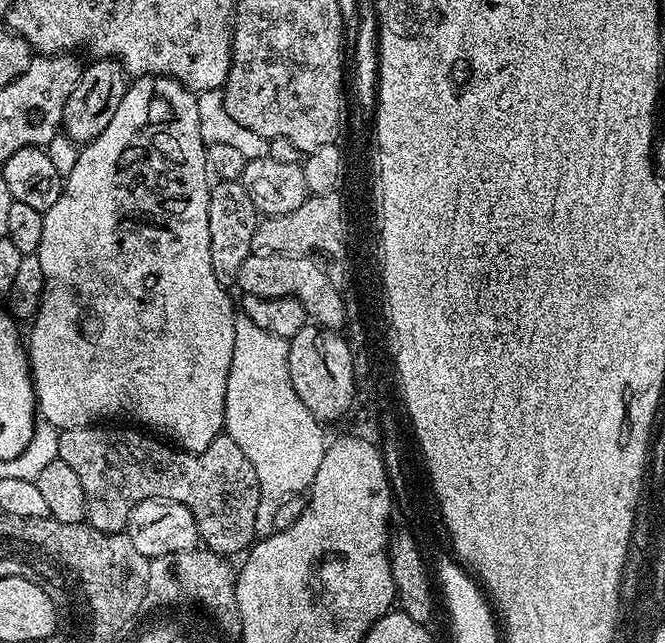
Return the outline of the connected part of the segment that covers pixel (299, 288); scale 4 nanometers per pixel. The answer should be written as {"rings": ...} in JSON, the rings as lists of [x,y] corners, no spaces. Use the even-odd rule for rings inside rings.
{"rings":[[[265,252],[253,254],[242,262],[242,270],[238,270],[235,283],[240,284],[240,292],[249,296],[262,298],[286,298],[293,296],[308,311],[309,317],[321,328],[340,330],[346,324],[346,307],[340,297],[341,289],[330,282],[323,263],[311,256],[287,256],[281,252]]]}

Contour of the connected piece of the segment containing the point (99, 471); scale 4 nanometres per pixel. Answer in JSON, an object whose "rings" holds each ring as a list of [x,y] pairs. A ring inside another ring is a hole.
{"rings":[[[89,426],[87,428],[65,428],[60,433],[58,456],[59,459],[66,462],[66,466],[73,468],[74,474],[78,474],[78,482],[82,486],[84,497],[88,503],[86,520],[89,525],[102,532],[124,532],[128,527],[128,519],[134,510],[134,506],[138,506],[147,500],[169,500],[170,502],[178,502],[192,511],[203,547],[209,548],[211,552],[217,552],[218,555],[225,558],[232,558],[235,552],[244,554],[251,549],[254,541],[257,539],[256,519],[258,518],[258,502],[260,501],[260,483],[258,482],[258,474],[254,470],[250,458],[246,458],[246,454],[242,454],[238,442],[234,442],[227,434],[221,434],[214,438],[214,442],[210,442],[210,446],[206,446],[206,450],[202,450],[201,452],[186,452],[169,446],[163,439],[157,438],[147,431],[132,430],[136,432],[127,432],[124,428],[127,427],[120,426],[120,429],[115,432],[112,426]]]}

